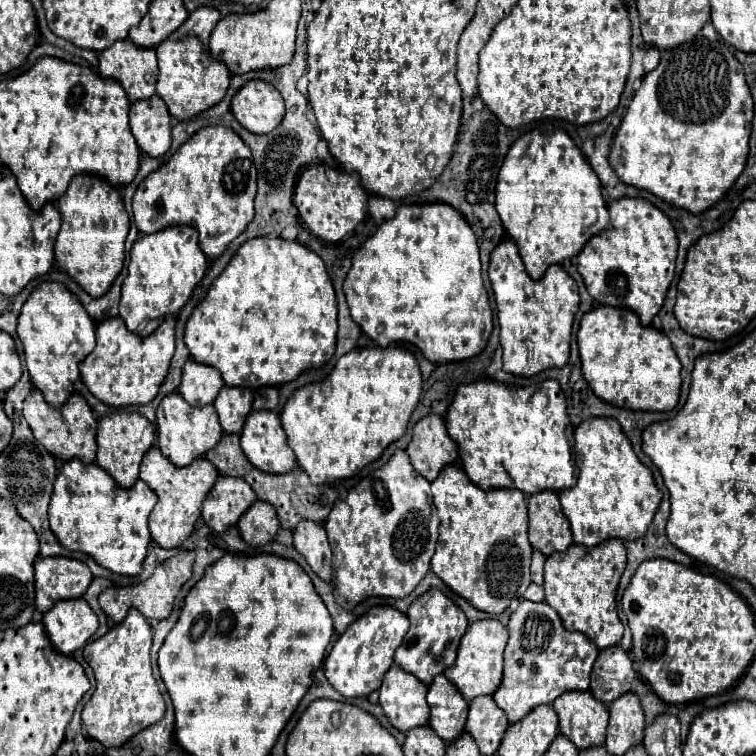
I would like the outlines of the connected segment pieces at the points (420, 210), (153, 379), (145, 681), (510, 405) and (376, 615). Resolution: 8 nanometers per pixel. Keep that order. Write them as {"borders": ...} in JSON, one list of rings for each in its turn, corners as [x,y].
{"borders":[[[[440,201],[426,205],[402,205],[376,233],[354,251],[352,269],[344,281],[344,295],[352,319],[380,347],[410,341],[434,363],[460,361],[478,355],[492,333],[492,309],[482,281],[482,263],[474,231],[466,219]]],[[[166,315],[162,325],[152,335],[140,337],[126,329],[122,317],[100,321],[96,327],[96,347],[80,363],[82,381],[90,393],[108,405],[150,403],[156,397],[174,355],[174,325],[174,317]]],[[[130,609],[122,623],[84,647],[84,657],[96,677],[96,691],[82,709],[82,723],[88,735],[106,747],[124,745],[148,725],[158,723],[164,715],[164,699],[152,677],[150,647],[152,627],[138,609]]],[[[546,379],[529,387],[511,387],[498,381],[474,381],[460,385],[454,393],[454,401],[446,413],[446,427],[450,437],[460,447],[460,459],[466,475],[484,489],[514,487],[526,495],[538,491],[562,491],[574,485],[576,469],[572,461],[574,427],[566,413],[564,393],[554,379]]],[[[376,605],[362,617],[358,617],[334,643],[332,651],[328,653],[324,661],[324,673],[332,687],[340,691],[344,697],[366,697],[372,691],[380,689],[384,673],[394,663],[394,651],[402,643],[402,637],[406,635],[410,627],[410,621],[404,613],[386,607]]]]}

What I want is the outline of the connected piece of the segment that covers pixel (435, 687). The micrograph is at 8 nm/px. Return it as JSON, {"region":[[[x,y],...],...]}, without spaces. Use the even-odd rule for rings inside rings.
{"region":[[[438,675],[428,687],[428,705],[430,727],[446,743],[454,741],[454,737],[464,731],[468,717],[468,701],[450,681],[446,681],[444,675]]]}

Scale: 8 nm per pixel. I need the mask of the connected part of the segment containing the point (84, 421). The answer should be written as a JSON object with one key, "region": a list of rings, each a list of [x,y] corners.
{"region":[[[34,389],[24,401],[24,419],[28,421],[34,437],[58,459],[82,459],[84,463],[94,463],[96,459],[96,415],[80,393],[72,393],[64,407],[52,407],[46,403],[44,395]]]}

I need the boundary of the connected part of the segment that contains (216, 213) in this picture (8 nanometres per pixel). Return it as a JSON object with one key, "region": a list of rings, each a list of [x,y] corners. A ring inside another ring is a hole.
{"region":[[[222,125],[204,127],[194,133],[178,151],[136,189],[132,211],[142,233],[154,233],[170,225],[192,225],[200,235],[200,249],[218,257],[254,217],[256,167],[250,147]]]}

